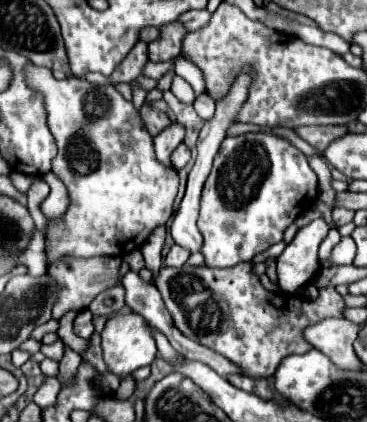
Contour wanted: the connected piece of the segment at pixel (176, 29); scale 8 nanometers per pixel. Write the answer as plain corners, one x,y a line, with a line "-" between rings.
178,21
160,27
160,37
148,43
148,59
168,61
180,55
180,43
184,41
184,35
188,35
188,29
184,29
184,25

